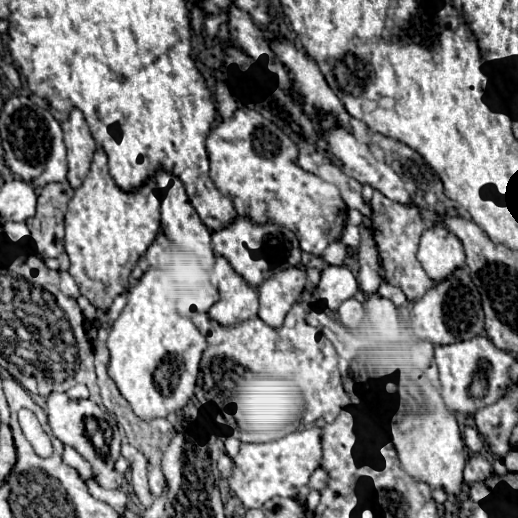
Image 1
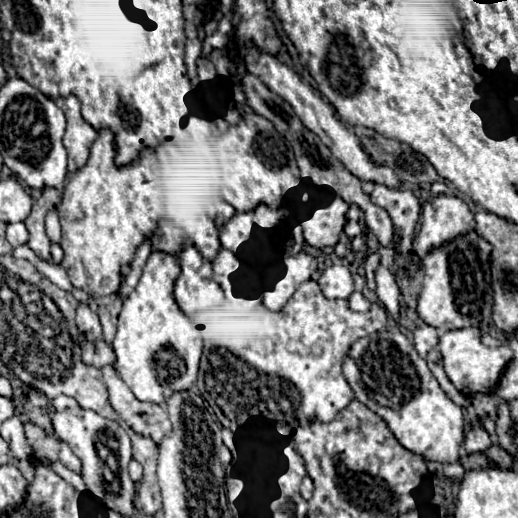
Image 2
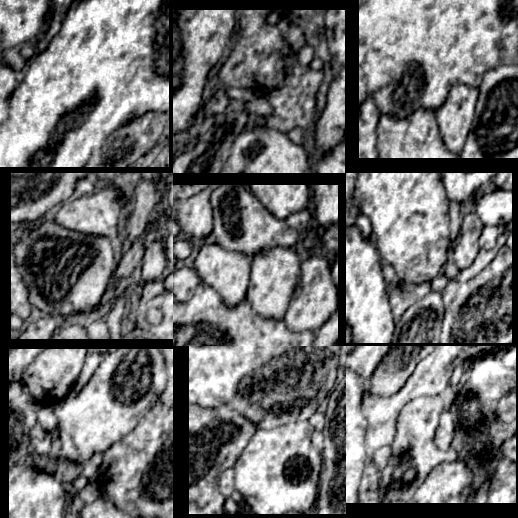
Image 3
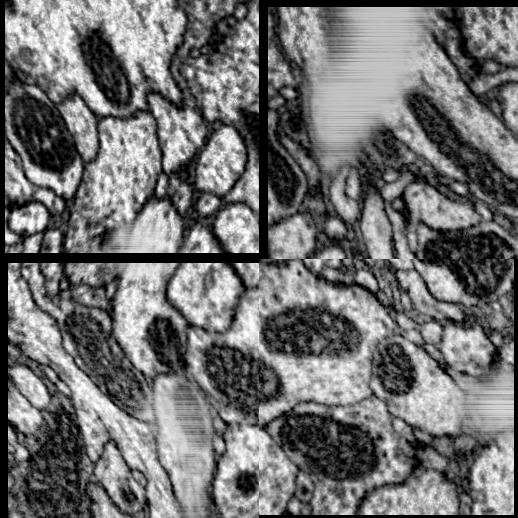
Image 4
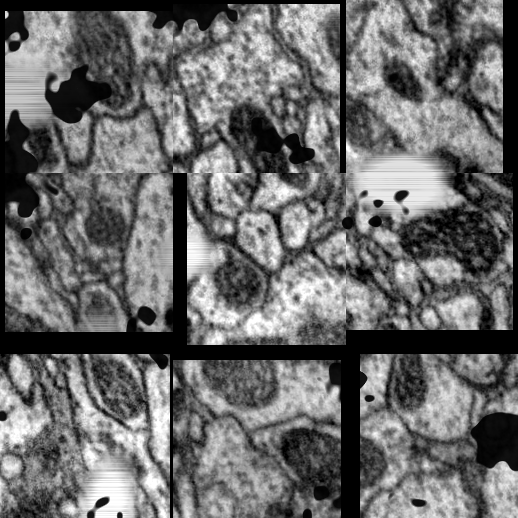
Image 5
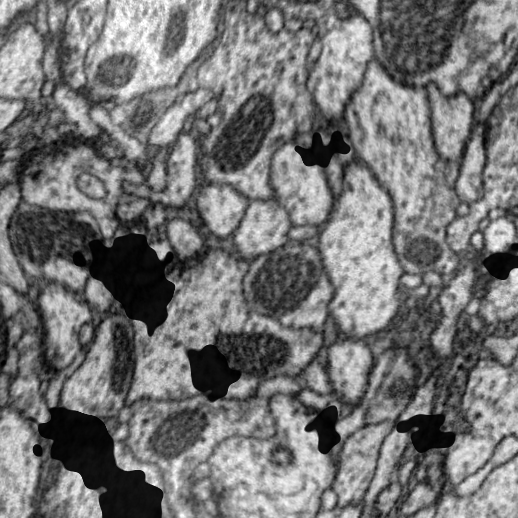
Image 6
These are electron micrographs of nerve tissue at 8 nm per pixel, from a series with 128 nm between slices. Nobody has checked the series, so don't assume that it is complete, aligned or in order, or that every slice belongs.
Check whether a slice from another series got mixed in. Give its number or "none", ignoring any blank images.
none

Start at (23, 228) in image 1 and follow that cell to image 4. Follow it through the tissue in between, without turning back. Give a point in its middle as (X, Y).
(88, 332)

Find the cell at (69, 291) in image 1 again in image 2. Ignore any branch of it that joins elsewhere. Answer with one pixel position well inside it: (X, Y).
(55, 274)

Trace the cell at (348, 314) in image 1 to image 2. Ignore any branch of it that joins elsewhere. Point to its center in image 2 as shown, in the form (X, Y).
(358, 302)

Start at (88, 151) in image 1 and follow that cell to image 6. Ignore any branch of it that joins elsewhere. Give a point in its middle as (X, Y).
(451, 120)

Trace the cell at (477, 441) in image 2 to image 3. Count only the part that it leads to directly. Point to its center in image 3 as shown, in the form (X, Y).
(40, 442)

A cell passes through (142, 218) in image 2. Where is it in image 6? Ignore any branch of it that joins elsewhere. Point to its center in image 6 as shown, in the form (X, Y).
(391, 134)

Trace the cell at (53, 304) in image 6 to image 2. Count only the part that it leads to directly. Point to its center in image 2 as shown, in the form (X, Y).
(475, 369)

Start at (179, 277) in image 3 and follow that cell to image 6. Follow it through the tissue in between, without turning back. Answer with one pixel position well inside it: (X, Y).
(185, 240)

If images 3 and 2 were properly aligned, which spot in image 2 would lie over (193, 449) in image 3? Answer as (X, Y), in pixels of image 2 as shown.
(334, 455)

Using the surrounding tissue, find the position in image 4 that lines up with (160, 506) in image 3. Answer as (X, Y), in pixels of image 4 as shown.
(367, 494)

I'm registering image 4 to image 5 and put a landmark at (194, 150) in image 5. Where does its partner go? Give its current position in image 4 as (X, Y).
(200, 139)

